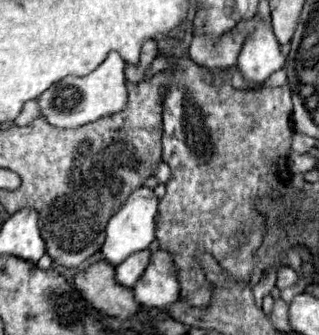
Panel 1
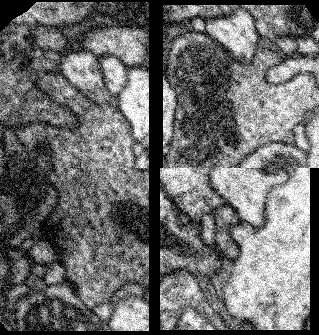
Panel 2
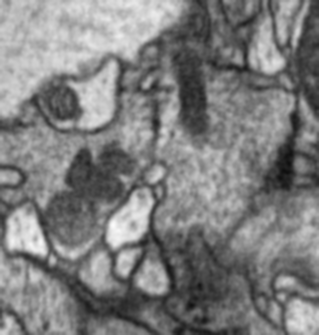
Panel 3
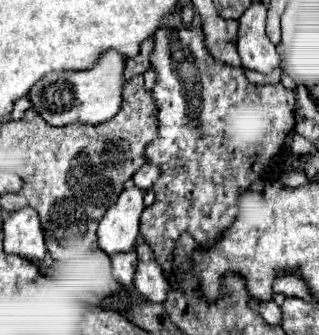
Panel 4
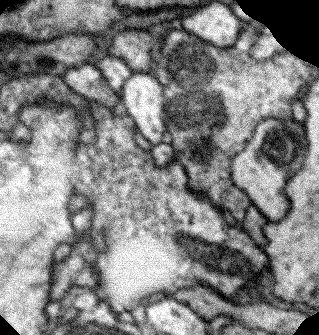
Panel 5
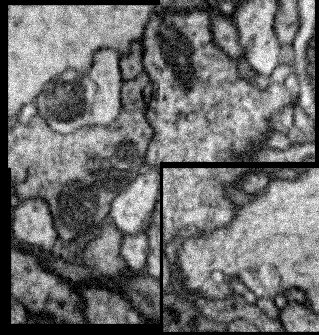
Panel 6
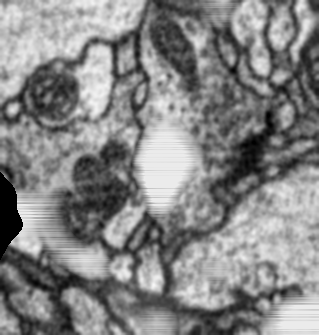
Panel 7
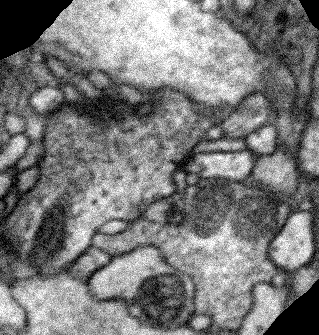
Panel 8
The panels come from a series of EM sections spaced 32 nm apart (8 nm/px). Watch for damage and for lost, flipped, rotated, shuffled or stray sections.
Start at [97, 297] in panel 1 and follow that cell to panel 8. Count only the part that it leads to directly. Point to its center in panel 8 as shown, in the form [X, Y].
[278, 170]

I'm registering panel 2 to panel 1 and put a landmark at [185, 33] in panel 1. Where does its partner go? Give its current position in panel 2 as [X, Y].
[207, 287]

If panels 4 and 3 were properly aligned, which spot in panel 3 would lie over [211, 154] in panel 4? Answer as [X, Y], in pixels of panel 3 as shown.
[210, 147]

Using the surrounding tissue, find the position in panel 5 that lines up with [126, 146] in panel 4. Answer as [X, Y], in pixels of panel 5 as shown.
[196, 161]

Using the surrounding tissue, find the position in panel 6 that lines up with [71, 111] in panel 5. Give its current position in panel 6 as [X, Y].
[186, 260]

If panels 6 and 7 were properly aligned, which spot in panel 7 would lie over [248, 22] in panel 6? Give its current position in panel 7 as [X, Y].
[243, 30]

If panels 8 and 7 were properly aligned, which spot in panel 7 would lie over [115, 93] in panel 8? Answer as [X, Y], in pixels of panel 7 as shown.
[246, 176]

